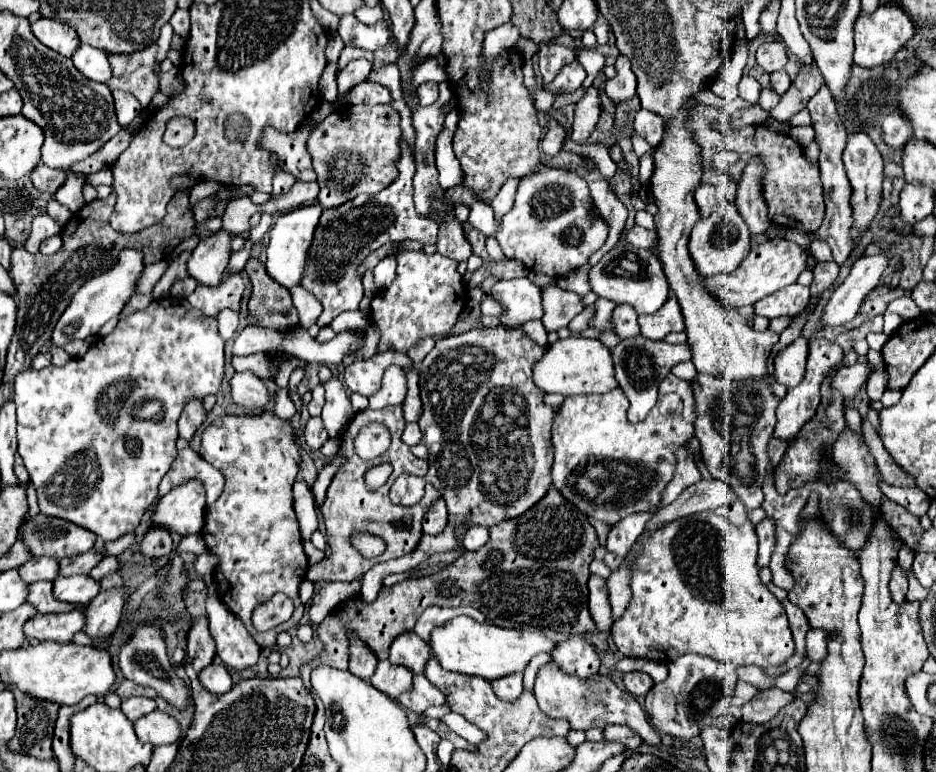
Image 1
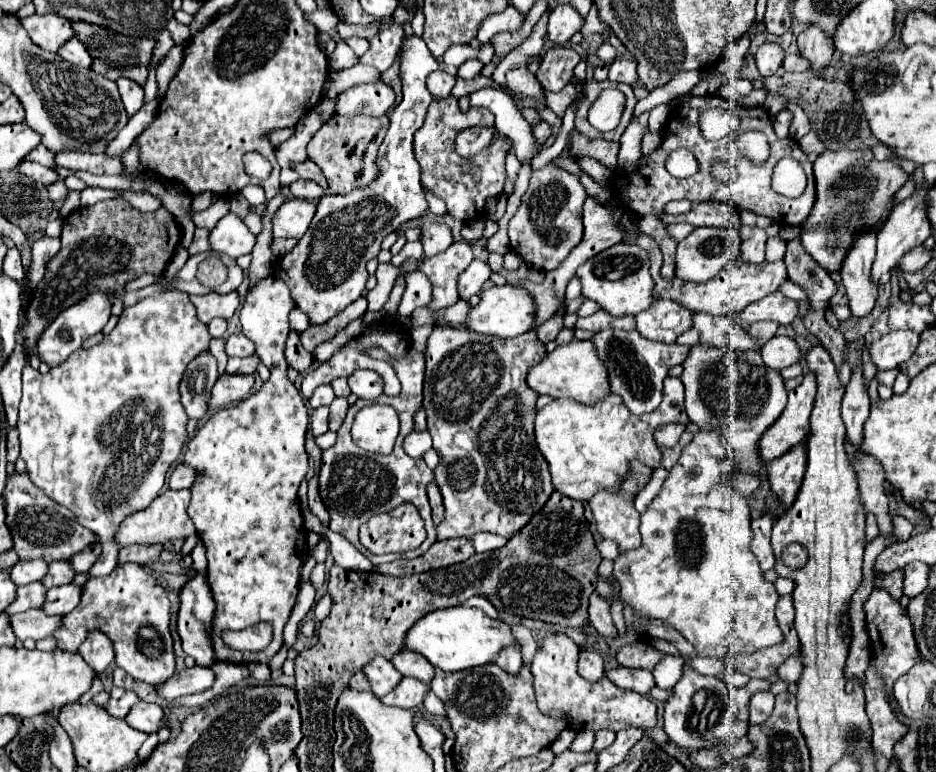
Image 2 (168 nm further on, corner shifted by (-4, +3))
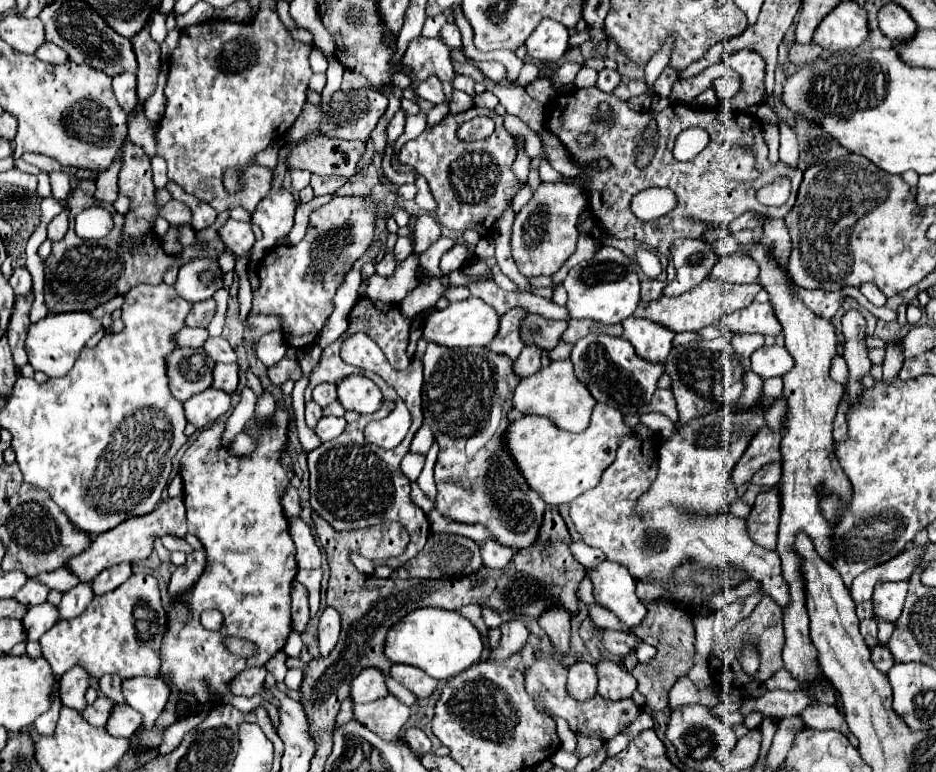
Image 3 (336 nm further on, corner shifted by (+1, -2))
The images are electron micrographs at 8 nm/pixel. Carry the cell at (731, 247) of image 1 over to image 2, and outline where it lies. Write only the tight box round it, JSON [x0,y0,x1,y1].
[676,228,740,282]

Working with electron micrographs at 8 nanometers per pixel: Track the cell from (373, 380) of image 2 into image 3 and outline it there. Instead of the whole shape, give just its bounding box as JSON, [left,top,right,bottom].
[337,375,383,415]

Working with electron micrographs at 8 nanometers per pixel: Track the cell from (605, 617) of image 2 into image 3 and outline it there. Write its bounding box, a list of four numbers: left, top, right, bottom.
[603,631,643,657]

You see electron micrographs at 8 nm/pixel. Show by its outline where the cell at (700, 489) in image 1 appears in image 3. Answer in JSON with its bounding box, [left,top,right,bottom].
[751,463,781,487]

